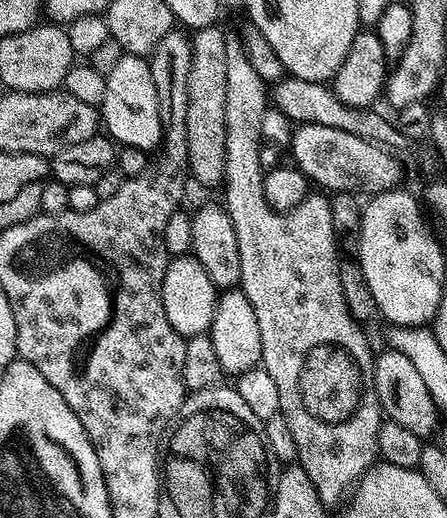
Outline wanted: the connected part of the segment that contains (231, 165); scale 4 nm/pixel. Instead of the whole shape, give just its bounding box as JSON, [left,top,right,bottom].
[222,34,382,500]

